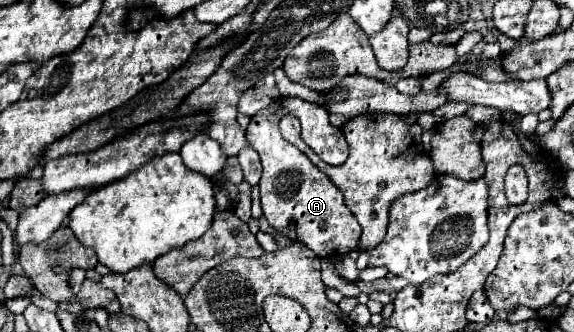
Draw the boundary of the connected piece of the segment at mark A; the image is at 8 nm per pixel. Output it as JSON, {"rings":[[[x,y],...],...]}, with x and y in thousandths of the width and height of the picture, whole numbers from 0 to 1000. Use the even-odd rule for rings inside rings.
{"rings":[[[456,331],[439,349],[432,380],[432,428],[453,464],[460,524],[453,542],[453,602],[463,663],[481,693],[498,693],[502,675],[516,675],[523,729],[530,729],[554,777],[599,771],[624,741],[627,681],[613,639],[596,602],[596,578],[575,548],[575,536],[557,518],[537,470],[530,470],[516,440],[491,422],[484,367],[495,337]]]}

